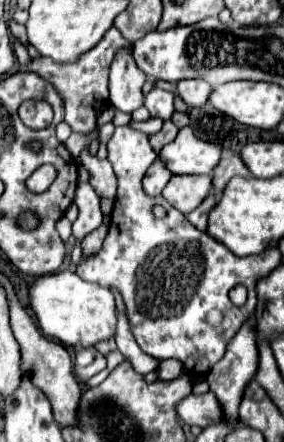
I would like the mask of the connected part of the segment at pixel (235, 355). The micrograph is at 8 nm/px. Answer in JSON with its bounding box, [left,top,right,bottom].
[206,317,258,419]

